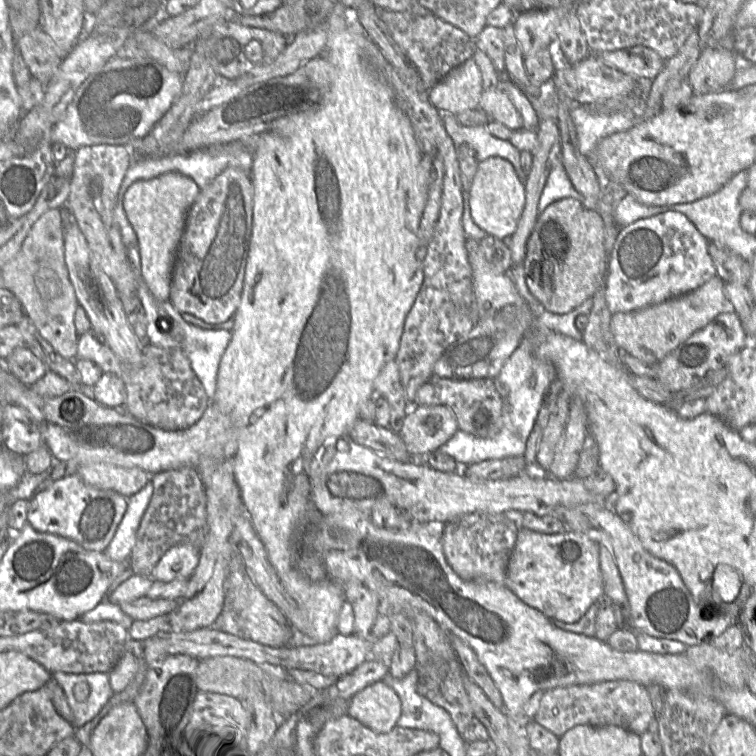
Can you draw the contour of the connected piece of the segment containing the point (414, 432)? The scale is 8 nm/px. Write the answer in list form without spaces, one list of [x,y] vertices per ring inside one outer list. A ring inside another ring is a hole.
[[[412,405],[399,435],[412,455],[426,457],[458,430],[456,416],[449,407]]]

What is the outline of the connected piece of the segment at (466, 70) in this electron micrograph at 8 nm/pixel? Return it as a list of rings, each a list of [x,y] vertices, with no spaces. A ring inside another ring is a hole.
[[[470,58],[429,90],[429,100],[441,113],[457,115],[476,108],[483,91],[480,69]]]

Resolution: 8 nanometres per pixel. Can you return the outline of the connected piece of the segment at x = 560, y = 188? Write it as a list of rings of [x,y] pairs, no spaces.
[[[559,157],[553,164],[542,189],[538,203],[538,214],[541,214],[551,203],[564,198],[574,198],[588,209],[596,210],[598,208],[598,199],[587,198],[573,187],[562,159]]]

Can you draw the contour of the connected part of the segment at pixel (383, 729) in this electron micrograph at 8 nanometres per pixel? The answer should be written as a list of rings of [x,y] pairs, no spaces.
[[[378,681],[350,699],[347,715],[377,733],[388,733],[397,726],[401,701],[387,683]]]

